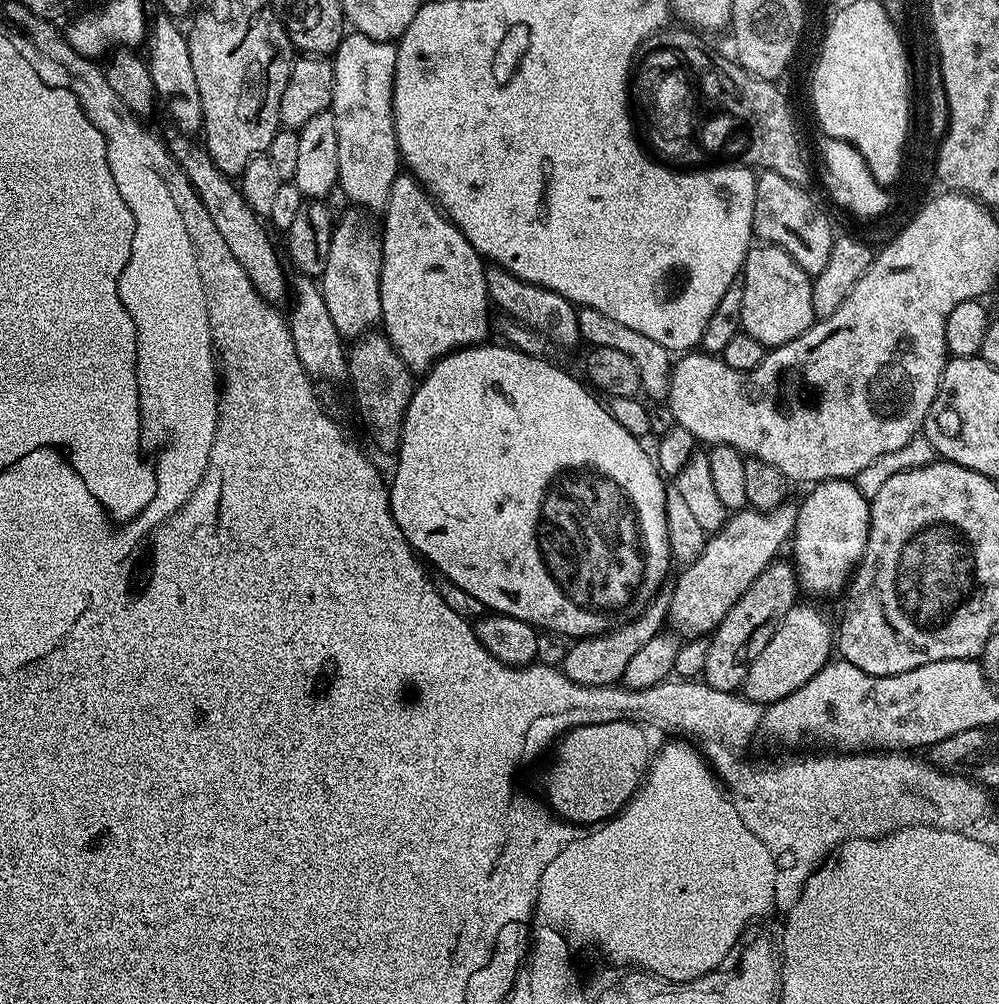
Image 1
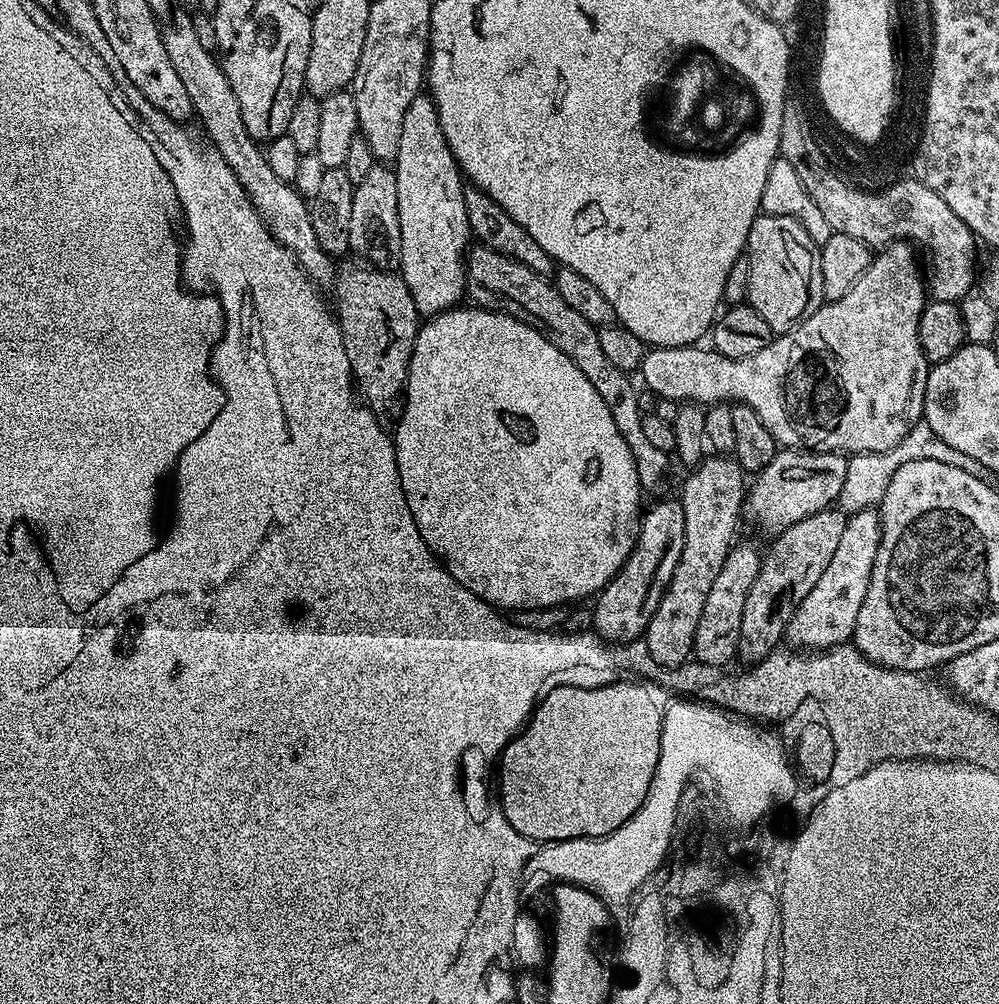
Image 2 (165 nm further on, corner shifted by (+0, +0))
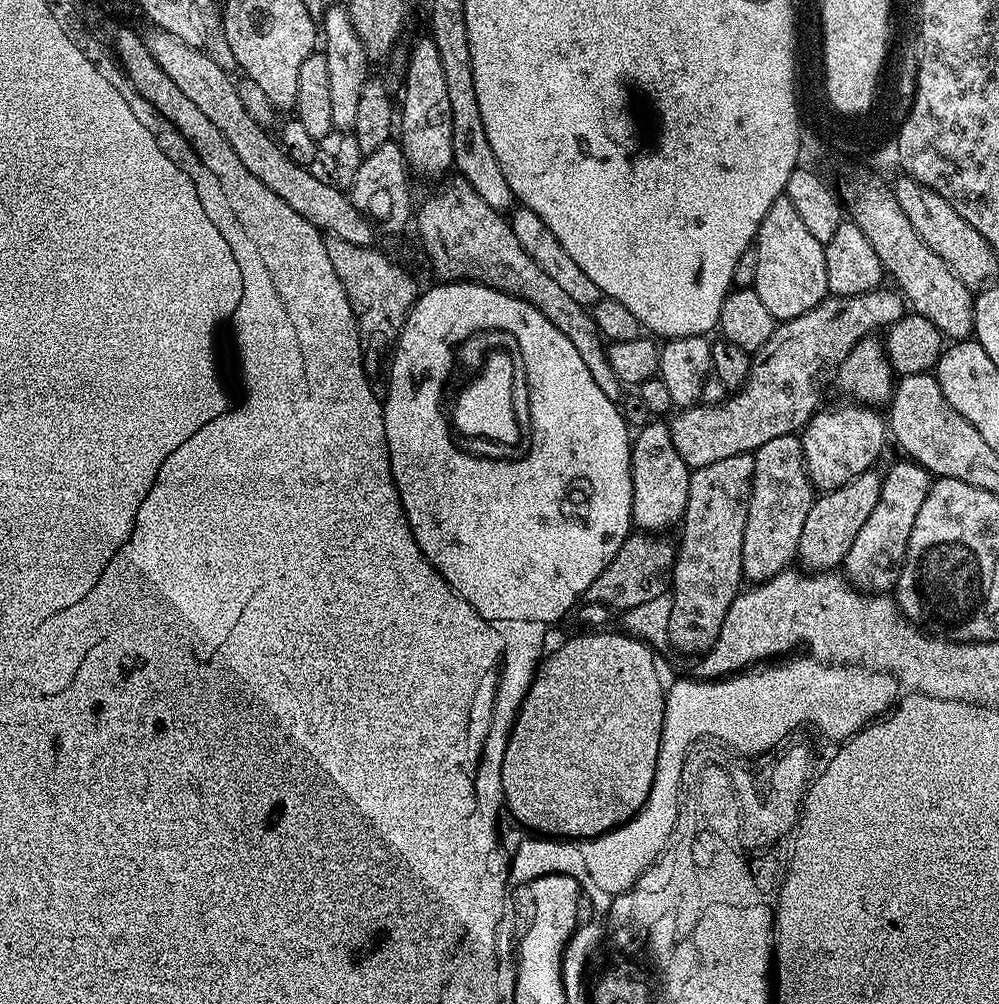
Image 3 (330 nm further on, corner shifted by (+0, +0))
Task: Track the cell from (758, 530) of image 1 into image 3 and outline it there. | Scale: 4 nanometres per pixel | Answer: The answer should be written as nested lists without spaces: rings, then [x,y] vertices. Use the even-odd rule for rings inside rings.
[[[844,402],[841,408],[828,408],[817,411],[804,425],[800,445],[804,451],[804,465],[813,489],[821,493],[832,492],[846,486],[858,474],[869,471],[872,464],[884,452],[884,439],[890,436],[886,420],[875,407],[859,402]]]

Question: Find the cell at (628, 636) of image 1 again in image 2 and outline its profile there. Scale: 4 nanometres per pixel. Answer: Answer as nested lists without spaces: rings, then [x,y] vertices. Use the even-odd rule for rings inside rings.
[[[679,499],[660,500],[643,509],[640,531],[636,533],[636,544],[630,550],[628,560],[620,572],[604,591],[595,597],[596,613],[592,620],[596,623],[595,635],[608,642],[639,640],[648,629],[650,618],[662,602],[664,589],[670,586],[678,558],[682,558],[686,518]]]

